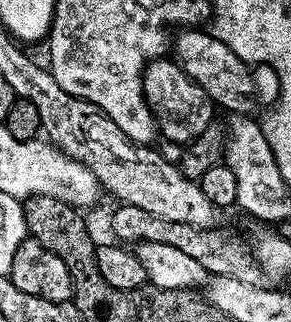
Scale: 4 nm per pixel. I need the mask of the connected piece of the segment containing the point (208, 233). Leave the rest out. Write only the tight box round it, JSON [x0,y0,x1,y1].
[109,205,255,281]

